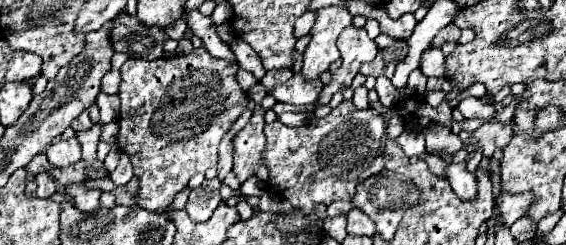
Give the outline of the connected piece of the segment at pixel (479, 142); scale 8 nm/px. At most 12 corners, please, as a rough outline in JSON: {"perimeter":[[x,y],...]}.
{"perimeter":[[514,120],[484,124],[464,148],[480,146],[490,158],[504,148],[516,132]]}

